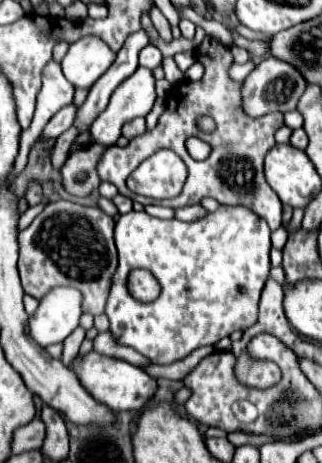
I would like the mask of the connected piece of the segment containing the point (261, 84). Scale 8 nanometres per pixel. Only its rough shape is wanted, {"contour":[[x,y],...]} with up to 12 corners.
{"contour":[[267,57],[243,81],[253,119],[295,109],[305,79]]}

